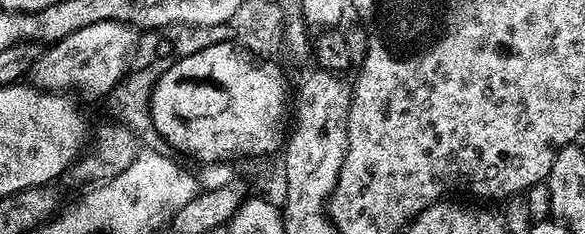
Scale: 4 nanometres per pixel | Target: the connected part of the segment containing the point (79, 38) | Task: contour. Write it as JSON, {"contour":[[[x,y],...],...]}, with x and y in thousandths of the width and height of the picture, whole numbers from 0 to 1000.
{"contour":[[[186,85],[144,111],[144,128],[130,128],[108,171],[97,171],[67,235],[48,312],[50,355],[60,376],[70,376],[74,393],[113,402],[121,389],[118,376],[128,376],[154,427],[166,410],[179,415],[224,286],[231,184],[231,124],[219,103],[200,103]]]}

